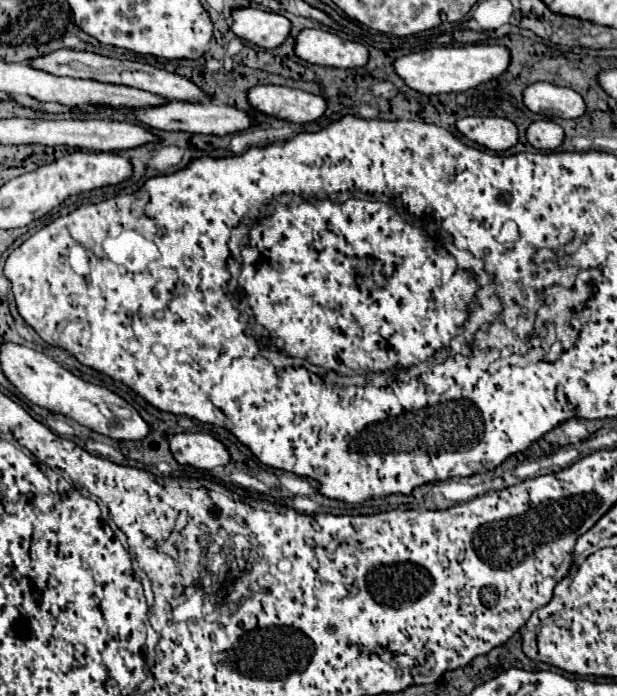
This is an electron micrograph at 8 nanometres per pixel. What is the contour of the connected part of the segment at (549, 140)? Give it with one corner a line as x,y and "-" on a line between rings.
550,119
534,121
528,127
526,135
528,135
528,143
540,151
554,151
564,141
564,129

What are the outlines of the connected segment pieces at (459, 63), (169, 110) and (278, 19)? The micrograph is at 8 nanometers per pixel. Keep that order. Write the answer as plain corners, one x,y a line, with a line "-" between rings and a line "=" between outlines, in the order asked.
464,45
464,47
426,49
398,57
394,61
394,71
402,77
402,81
410,89
426,95
436,95
436,93
460,93
472,89
488,79
502,75
508,69
508,63
510,53
502,45
=
170,101
168,105
162,105
160,109
134,109
138,119
146,123
152,129
162,129
162,131
186,131
186,133
204,133
204,135
232,135
240,133
248,127
254,125
254,119
250,113
240,111
232,105
224,103
214,103
214,101
202,101
202,103
182,103
182,101
=
234,7
230,13
230,29
236,37
256,47
274,49
288,37
290,21
272,11

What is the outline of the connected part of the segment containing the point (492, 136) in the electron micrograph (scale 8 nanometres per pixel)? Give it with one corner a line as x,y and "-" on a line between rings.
462,117
456,121
456,129
466,139
496,153
506,151
518,143
516,125
500,117

